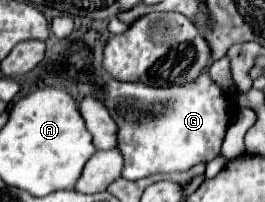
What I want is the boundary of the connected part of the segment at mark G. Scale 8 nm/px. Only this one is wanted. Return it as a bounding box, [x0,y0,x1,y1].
[104,71,230,181]

